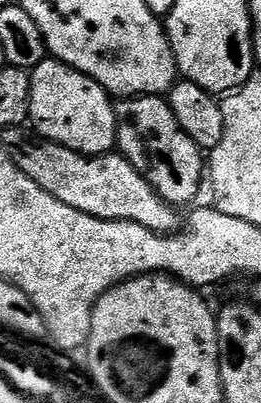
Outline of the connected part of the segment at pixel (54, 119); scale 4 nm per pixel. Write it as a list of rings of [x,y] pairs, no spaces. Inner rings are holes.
[[[46,57],[33,68],[29,119],[37,134],[80,155],[107,155],[117,146],[117,113],[109,92],[59,59]]]

